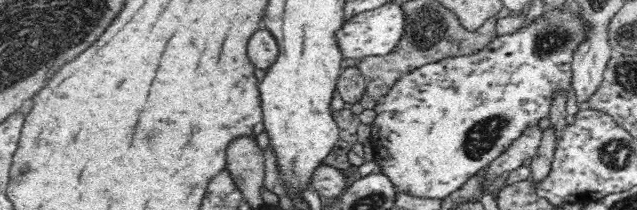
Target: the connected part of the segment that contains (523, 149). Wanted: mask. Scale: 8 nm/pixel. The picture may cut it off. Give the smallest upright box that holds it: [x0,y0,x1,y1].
[485,123,542,191]

